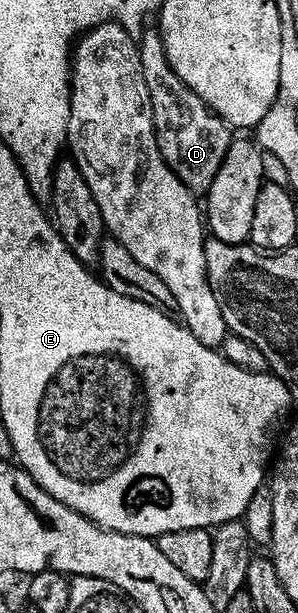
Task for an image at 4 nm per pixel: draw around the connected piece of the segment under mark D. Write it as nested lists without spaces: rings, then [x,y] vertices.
[[[148,28],[142,34],[138,47],[145,83],[151,92],[161,155],[190,193],[206,195],[213,187],[213,179],[217,179],[217,171],[221,171],[221,163],[225,163],[225,155],[229,155],[233,130],[216,113],[211,112],[192,89],[185,87],[177,71],[173,71],[165,51],[163,35],[158,28]]]

